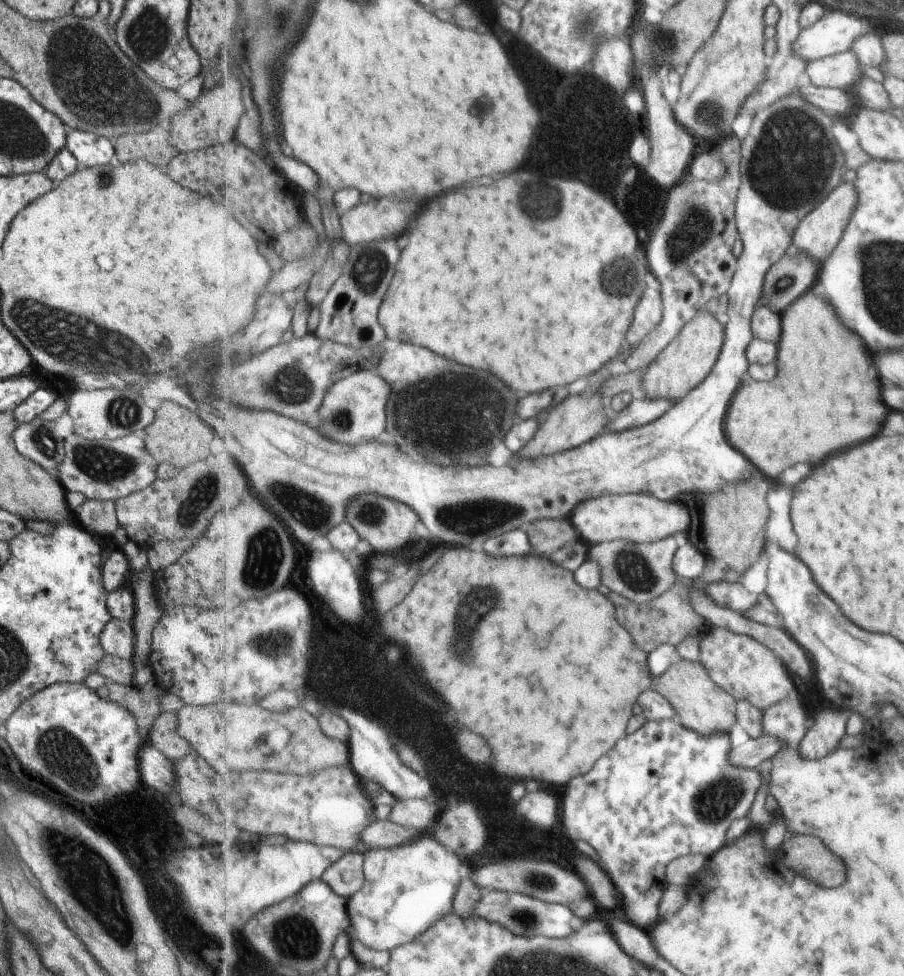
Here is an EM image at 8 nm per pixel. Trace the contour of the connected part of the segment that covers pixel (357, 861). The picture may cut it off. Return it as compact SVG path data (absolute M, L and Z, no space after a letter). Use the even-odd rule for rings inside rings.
M350 851L342 856L327 872L322 879L343 898L351 898L358 890L363 888L366 881L364 873L363 851Z

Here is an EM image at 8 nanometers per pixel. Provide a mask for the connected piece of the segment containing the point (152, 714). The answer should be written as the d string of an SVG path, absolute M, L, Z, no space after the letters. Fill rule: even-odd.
M107 680L103 686L94 690L97 696L105 700L112 700L129 711L138 726L139 736L143 742L147 743L150 740L154 720L161 711L159 696L163 694L163 690L153 680L149 682L149 685L151 686L150 692L144 693L136 686L126 687Z

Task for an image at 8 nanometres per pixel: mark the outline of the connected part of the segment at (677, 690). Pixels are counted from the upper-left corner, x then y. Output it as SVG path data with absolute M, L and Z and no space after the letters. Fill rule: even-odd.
M676 656L669 668L655 679L655 688L669 699L676 718L686 727L708 737L719 731L732 732L737 725L738 700L713 680L708 668L700 660L692 661Z

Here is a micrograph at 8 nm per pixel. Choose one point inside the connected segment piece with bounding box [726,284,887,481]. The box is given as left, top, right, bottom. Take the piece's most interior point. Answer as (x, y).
(819, 361)

